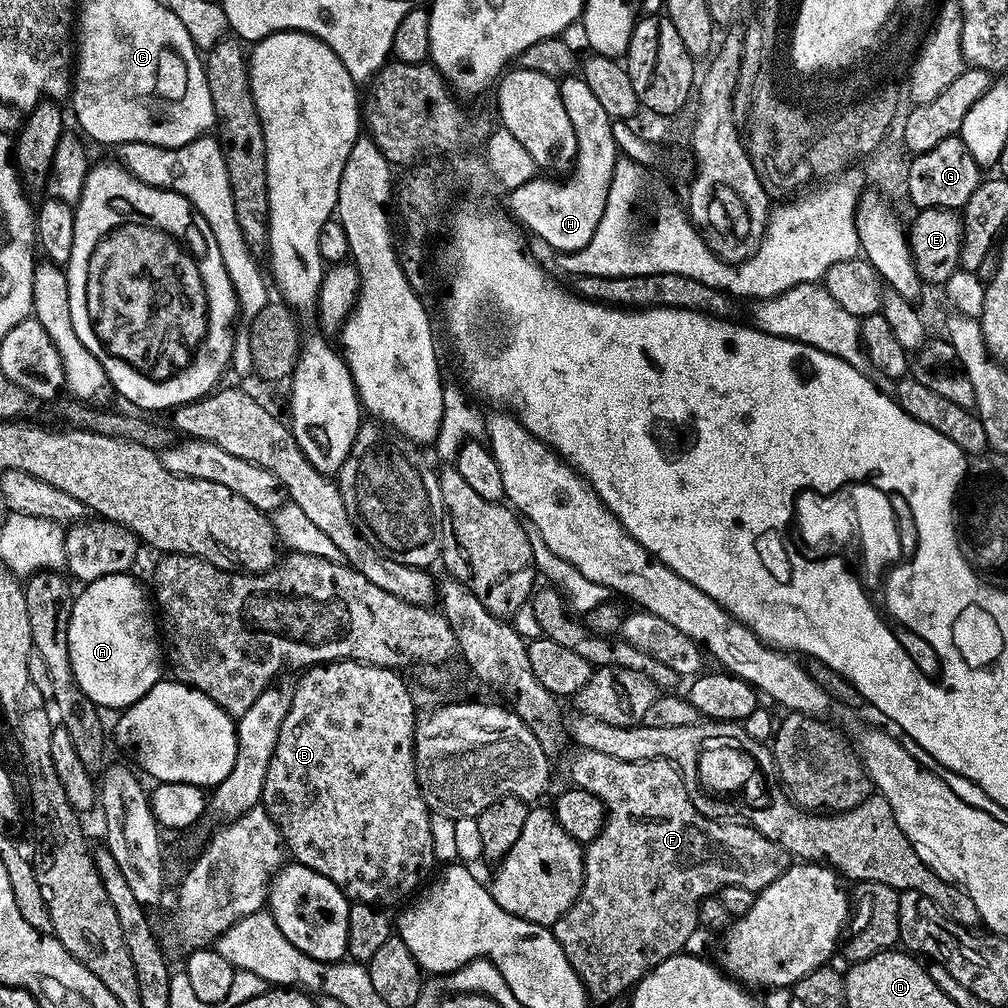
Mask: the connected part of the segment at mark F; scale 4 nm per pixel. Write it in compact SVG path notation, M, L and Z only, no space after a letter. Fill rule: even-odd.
M581 751L581 756L577 758L576 761L572 764L572 784L575 785L577 788L581 788L584 792L589 792L590 794L594 794L597 796L599 800L604 803L604 811L606 813L606 819L604 822L604 829L602 830L602 834L593 844L587 845L586 848L586 855L584 858L584 889L582 890L582 894L580 895L580 901L575 904L569 912L559 920L557 924L554 925L554 931L556 933L556 940L562 946L562 950L566 950L566 958L570 958L570 966L574 966L574 970L578 974L578 978L582 983L584 983L584 988L588 991L589 997L593 1001L596 1000L600 1004L604 1004L604 1006L611 1005L612 1001L618 1000L624 997L627 997L629 993L635 989L636 985L640 983L641 980L644 979L648 973L652 972L657 968L659 964L662 962L666 962L670 958L674 958L675 956L681 955L685 951L684 948L687 946L688 943L691 942L692 939L696 936L696 927L700 924L700 903L703 902L707 896L714 897L717 894L720 894L724 888L726 887L746 887L747 890L755 892L757 894L764 892L770 886L774 886L774 882L778 882L778 878L782 878L787 872L788 869L793 867L794 860L793 857L789 855L785 848L782 850L778 850L778 844L774 843L771 838L765 836L763 832L760 831L759 828L755 826L749 826L747 823L744 824L726 824L730 822L721 822L719 819L708 819L707 817L703 816L698 809L695 808L694 802L691 800L691 795L688 793L687 790L687 782L684 779L683 774L680 772L679 768L676 767L675 764L672 764L668 760L619 760L618 758L607 756L604 753L600 752L593 752L593 751Z

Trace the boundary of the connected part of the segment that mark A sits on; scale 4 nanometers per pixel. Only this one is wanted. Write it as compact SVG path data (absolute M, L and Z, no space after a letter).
M135 575L107 576L87 585L84 593L76 596L76 605L70 618L70 662L74 678L82 686L82 694L101 710L127 710L150 694L166 672L166 652L162 647L162 632L154 615L154 604L135 580Z

